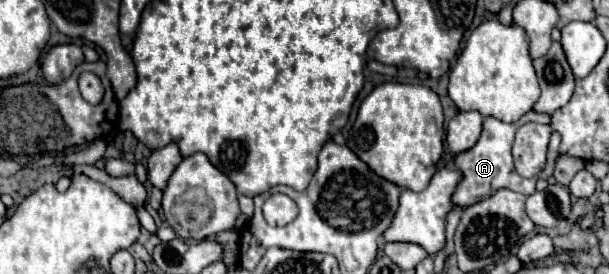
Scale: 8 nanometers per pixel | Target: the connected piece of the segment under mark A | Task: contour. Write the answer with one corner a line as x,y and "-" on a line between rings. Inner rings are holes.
527,112
525,116
521,116
517,122
513,124
505,124
497,118
485,118
483,120
483,132
481,132
481,138
477,140
477,144
461,154
457,154
453,158
453,168
457,172
461,172
461,180
451,196
451,202
455,206
471,206
471,204
477,204
479,200
495,194
499,188
511,188
515,192
521,192
521,194
533,194
535,192
535,182
539,178
547,180
551,174
553,174
553,166
555,166
555,160
559,156
559,134
553,132
553,140
549,144
549,152
547,152
547,166
533,178
521,178
513,166
513,156
511,156
511,146
513,146
513,136
515,136
515,130
527,122
539,122
539,124
549,124
551,122
551,116
547,114
539,114
539,112

